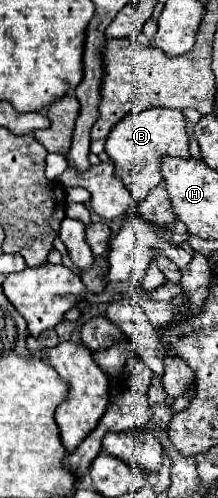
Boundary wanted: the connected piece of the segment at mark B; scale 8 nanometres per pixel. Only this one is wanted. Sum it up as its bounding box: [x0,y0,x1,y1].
[105,109,189,203]

